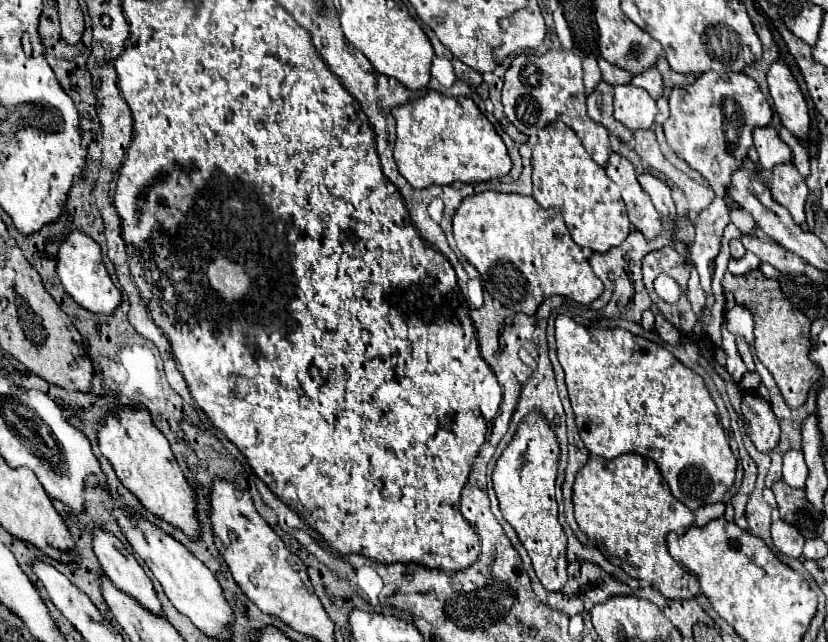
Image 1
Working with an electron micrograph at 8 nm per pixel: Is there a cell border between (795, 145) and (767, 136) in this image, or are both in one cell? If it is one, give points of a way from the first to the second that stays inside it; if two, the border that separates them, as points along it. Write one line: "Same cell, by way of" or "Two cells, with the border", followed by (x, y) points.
Two cells, with the border (771, 123), (779, 131), (780, 137), (787, 143), (787, 146), (789, 146), (789, 148), (791, 149), (791, 152), (793, 153), (793, 161)

